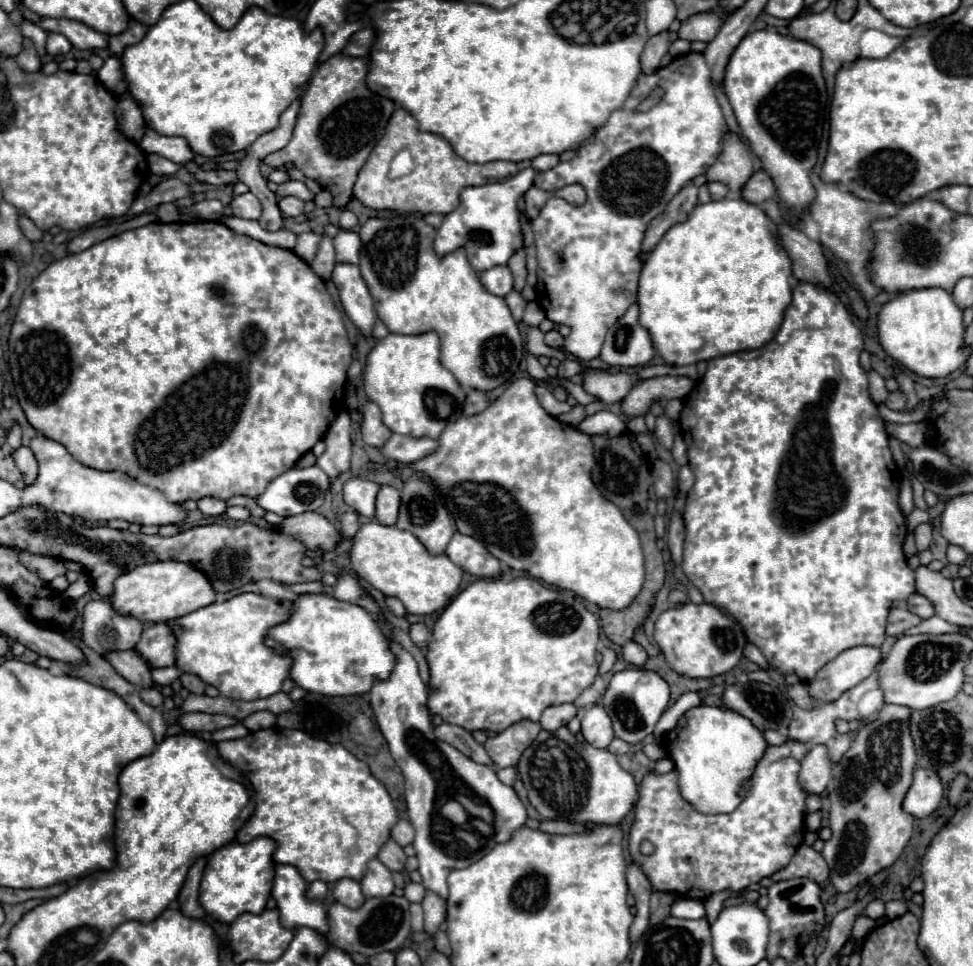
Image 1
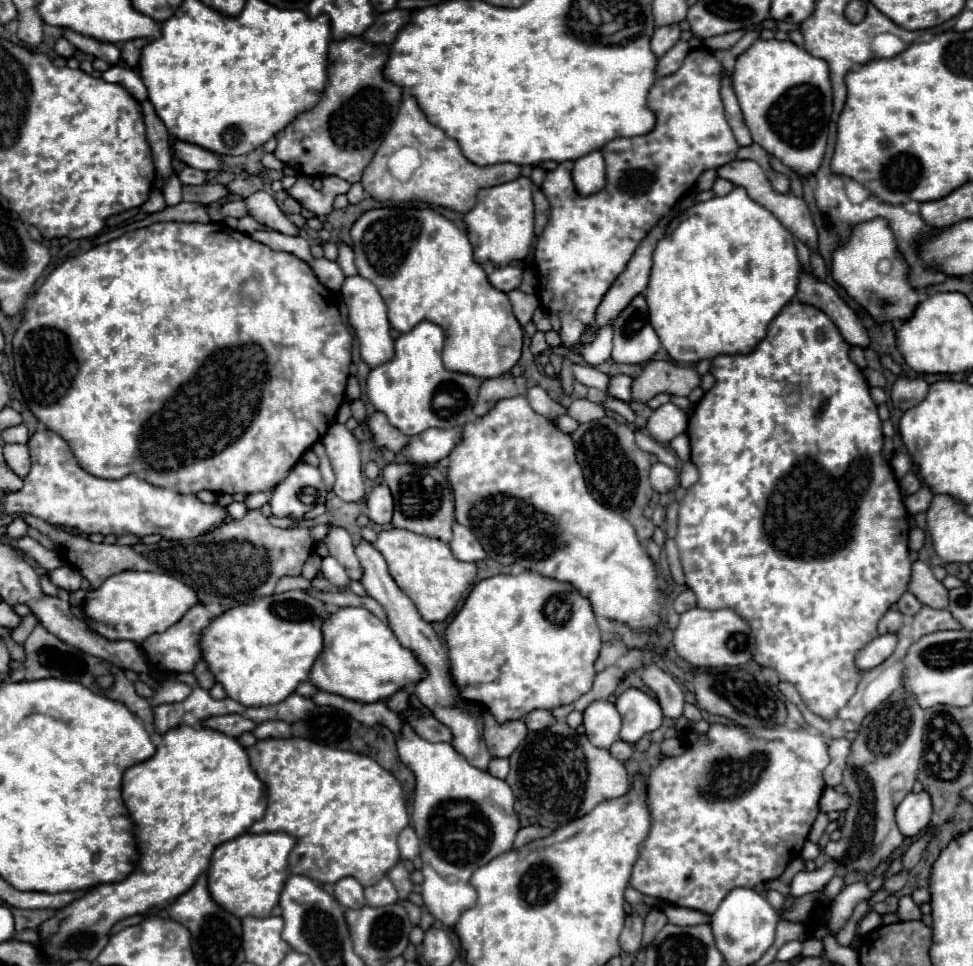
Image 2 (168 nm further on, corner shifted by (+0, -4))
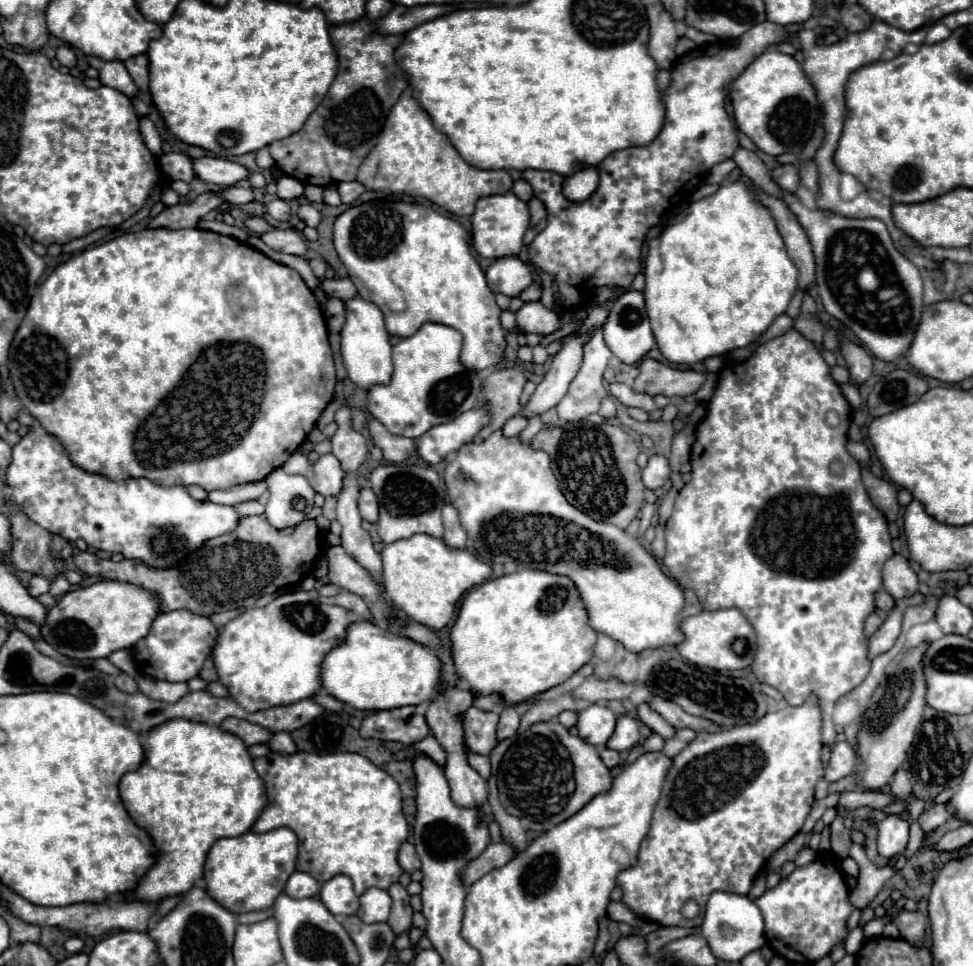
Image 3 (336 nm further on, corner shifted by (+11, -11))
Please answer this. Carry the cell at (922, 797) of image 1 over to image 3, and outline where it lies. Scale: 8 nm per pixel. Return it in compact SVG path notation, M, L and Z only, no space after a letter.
M889 816L879 824L877 850L883 858L893 858L905 852L909 840L909 824L897 816Z

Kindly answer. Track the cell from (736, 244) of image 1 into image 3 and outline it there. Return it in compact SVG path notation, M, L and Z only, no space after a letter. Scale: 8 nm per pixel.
M741 180L737 182L731 182L731 184L721 184L719 190L707 198L701 198L697 202L691 202L689 208L687 208L687 214L679 220L679 222L673 222L673 224L667 224L663 228L663 232L651 240L649 244L649 254L645 258L645 278L647 278L647 284L645 284L645 302L647 302L647 314L649 314L649 320L651 320L651 328L653 328L653 334L655 334L655 340L657 340L657 346L659 350L663 352L663 356L669 360L669 362L675 362L675 364L695 364L695 362L701 362L705 358L711 358L711 356L723 356L735 348L745 348L749 346L751 342L755 342L769 326L771 322L785 314L787 306L789 306L789 300L793 298L795 290L797 290L797 268L793 264L793 260L787 256L785 252L785 244L783 244L783 238L777 230L777 224L771 216L771 210L767 206L761 206L755 198L755 192Z

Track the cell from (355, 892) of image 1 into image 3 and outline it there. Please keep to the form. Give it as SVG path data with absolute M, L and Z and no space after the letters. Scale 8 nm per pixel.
M345 874L333 876L321 888L321 902L325 902L331 914L355 914L359 910L359 896L353 890L353 882Z

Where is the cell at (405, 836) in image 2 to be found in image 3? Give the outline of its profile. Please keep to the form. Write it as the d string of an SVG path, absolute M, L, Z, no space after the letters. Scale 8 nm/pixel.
M405 842L399 850L399 864L405 872L415 872L421 868L421 860L417 858L417 852L415 852L415 846L411 842Z

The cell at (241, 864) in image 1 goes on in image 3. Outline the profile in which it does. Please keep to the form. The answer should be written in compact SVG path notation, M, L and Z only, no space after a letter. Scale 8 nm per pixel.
M275 828L263 834L247 832L235 838L217 840L205 862L207 894L231 912L267 910L273 906L277 894L283 892L287 878L295 872L297 862L297 834L289 828Z

